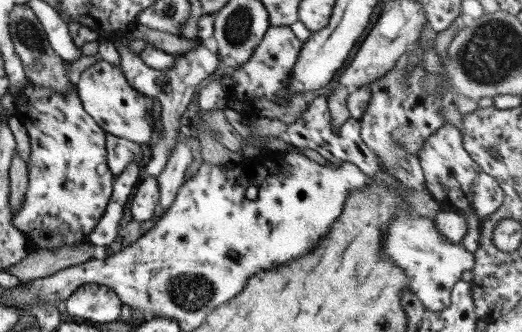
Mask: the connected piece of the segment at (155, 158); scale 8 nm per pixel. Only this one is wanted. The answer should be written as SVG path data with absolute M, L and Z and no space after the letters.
M121 36L113 41L113 46L120 56L119 67L129 85L146 97L158 99L158 103L160 103L160 123L162 124L164 137L154 140L147 147L146 159L141 167L142 176L156 177L164 169L171 149L181 138L179 133L180 115L184 113L186 105L197 91L198 83L216 70L220 59L216 53L211 53L207 48L204 48L199 40L199 46L196 46L196 48L190 49L187 53L176 54L174 64L168 70L156 70L146 67L137 55L130 53L128 39Z

